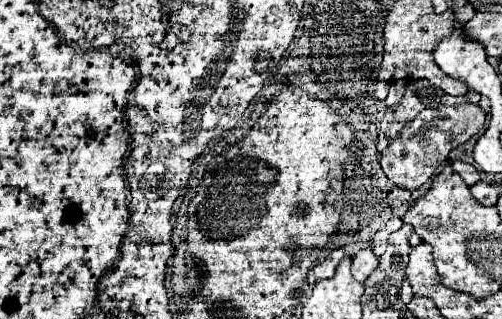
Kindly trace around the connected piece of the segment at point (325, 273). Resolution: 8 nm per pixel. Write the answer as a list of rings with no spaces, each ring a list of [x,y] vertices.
[[[336,249],[330,253],[330,257],[326,257],[322,263],[318,263],[314,267],[314,275],[316,275],[317,281],[332,278],[335,274],[334,265],[344,257],[344,251],[342,249]]]

